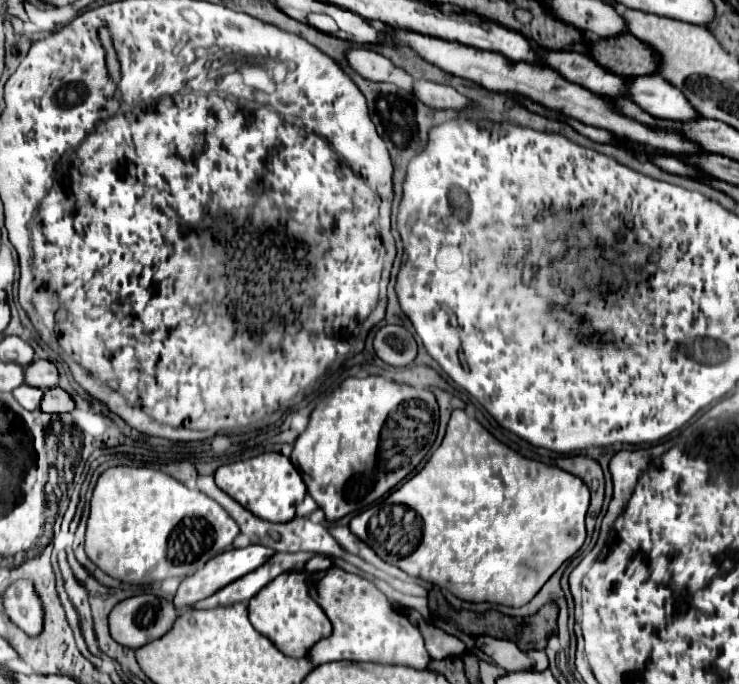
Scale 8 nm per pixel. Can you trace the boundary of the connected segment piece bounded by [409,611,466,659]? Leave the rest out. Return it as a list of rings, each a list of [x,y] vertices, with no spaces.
[[[409,611],[409,621],[417,627],[421,627],[421,635],[427,643],[427,651],[433,659],[443,659],[449,655],[459,655],[466,650],[466,645],[459,637],[445,633],[443,629],[437,629],[435,625],[427,623],[417,611]]]

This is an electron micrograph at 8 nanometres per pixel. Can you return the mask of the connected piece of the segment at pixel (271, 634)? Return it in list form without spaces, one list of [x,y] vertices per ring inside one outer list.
[[[303,571],[283,573],[275,581],[265,585],[249,601],[249,621],[261,635],[273,641],[281,653],[293,659],[305,657],[319,639],[331,633],[331,621],[327,619],[323,609],[309,597],[307,577]]]

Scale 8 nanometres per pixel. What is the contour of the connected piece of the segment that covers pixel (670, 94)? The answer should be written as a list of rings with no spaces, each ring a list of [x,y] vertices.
[[[645,75],[645,77],[629,77],[627,91],[633,103],[637,103],[643,111],[659,119],[673,119],[673,121],[689,121],[699,117],[693,111],[691,103],[687,103],[685,95],[677,91],[659,75]]]

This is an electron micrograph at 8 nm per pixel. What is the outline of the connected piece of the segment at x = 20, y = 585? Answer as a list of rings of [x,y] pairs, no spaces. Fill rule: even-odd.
[[[27,579],[15,581],[3,595],[3,605],[7,615],[15,625],[19,625],[29,635],[37,635],[43,623],[41,601],[33,591],[33,583]]]

